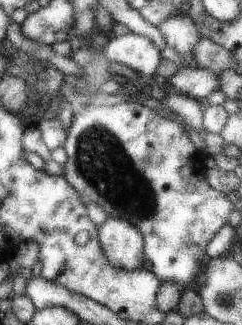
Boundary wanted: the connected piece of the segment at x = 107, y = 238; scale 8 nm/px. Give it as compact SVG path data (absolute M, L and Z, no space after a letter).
M84 201L90 220L104 218L106 220L98 226L99 242L108 262L122 270L136 270L144 265L144 236L142 232L132 226L130 222L110 216L106 210L96 206L94 202Z

